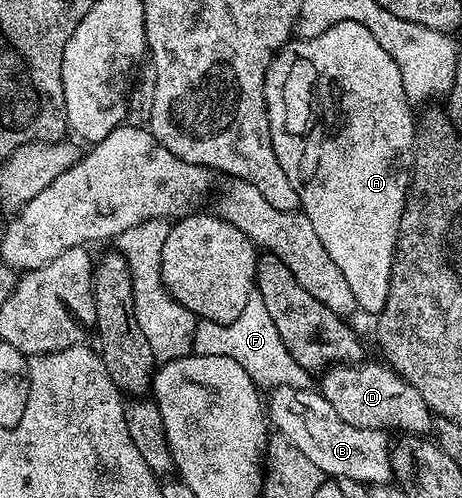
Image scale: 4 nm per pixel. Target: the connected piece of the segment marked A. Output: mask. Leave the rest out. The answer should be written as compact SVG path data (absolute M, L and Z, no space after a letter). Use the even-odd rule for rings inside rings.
M347 21L328 27L321 35L315 35L309 40L290 39L280 52L273 57L273 61L265 72L265 106L271 139L275 147L275 159L279 167L283 167L283 175L291 179L291 187L295 187L295 195L299 195L300 212L311 219L311 227L315 227L315 235L319 235L319 243L323 243L327 255L335 262L335 267L347 279L351 287L351 295L355 295L355 303L363 314L376 315L383 311L383 303L387 303L387 291L392 285L391 267L393 253L397 249L397 235L401 232L401 216L405 210L405 195L411 180L410 166L413 164L415 148L415 113L411 102L403 91L403 75L399 75L399 67L387 51L379 47L378 40L361 22Z

